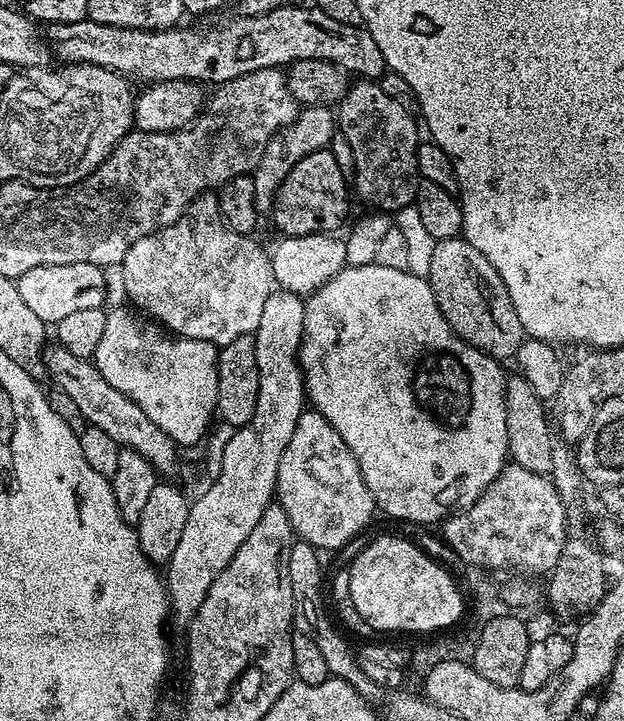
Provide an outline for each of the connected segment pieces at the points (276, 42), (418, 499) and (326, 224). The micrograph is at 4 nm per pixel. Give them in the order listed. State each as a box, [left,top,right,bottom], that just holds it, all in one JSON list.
[[46,6,386,86],[300,263,509,524],[270,150,350,237]]

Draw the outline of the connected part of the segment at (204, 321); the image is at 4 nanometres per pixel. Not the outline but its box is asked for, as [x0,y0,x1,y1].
[120,208,277,346]

